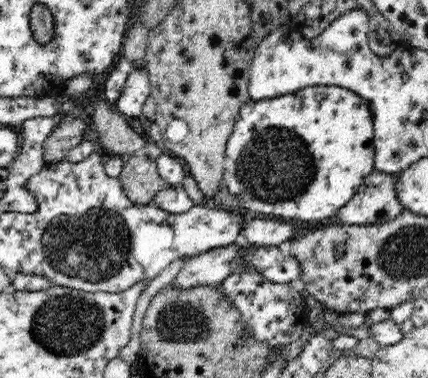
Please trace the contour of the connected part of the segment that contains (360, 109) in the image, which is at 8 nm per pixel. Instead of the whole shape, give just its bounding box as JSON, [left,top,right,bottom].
[224,86,373,222]

